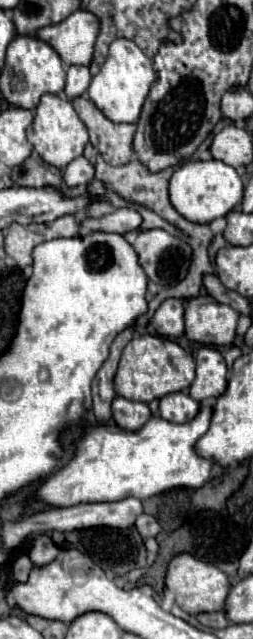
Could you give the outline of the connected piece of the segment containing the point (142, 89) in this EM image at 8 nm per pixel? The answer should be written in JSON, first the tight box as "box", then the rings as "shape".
{"box":[89,38,155,122],"shape":[[[117,38],[109,46],[109,54],[99,74],[93,76],[89,84],[89,100],[111,120],[111,122],[137,122],[141,106],[149,94],[151,84],[155,82],[153,60],[143,54],[143,50],[127,38]]]}

